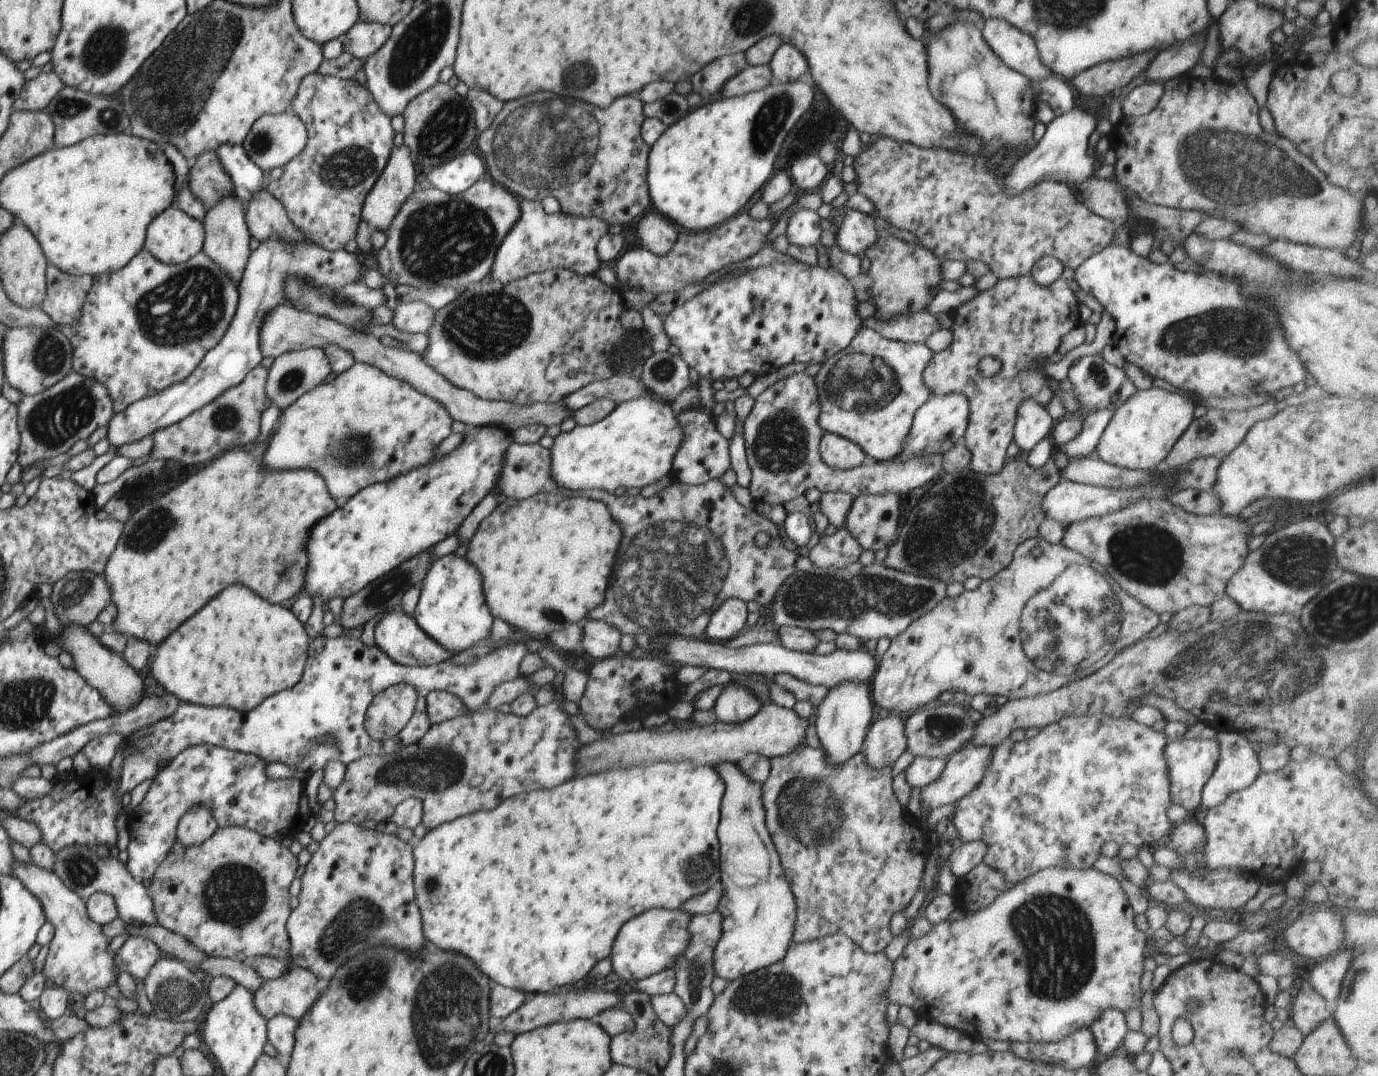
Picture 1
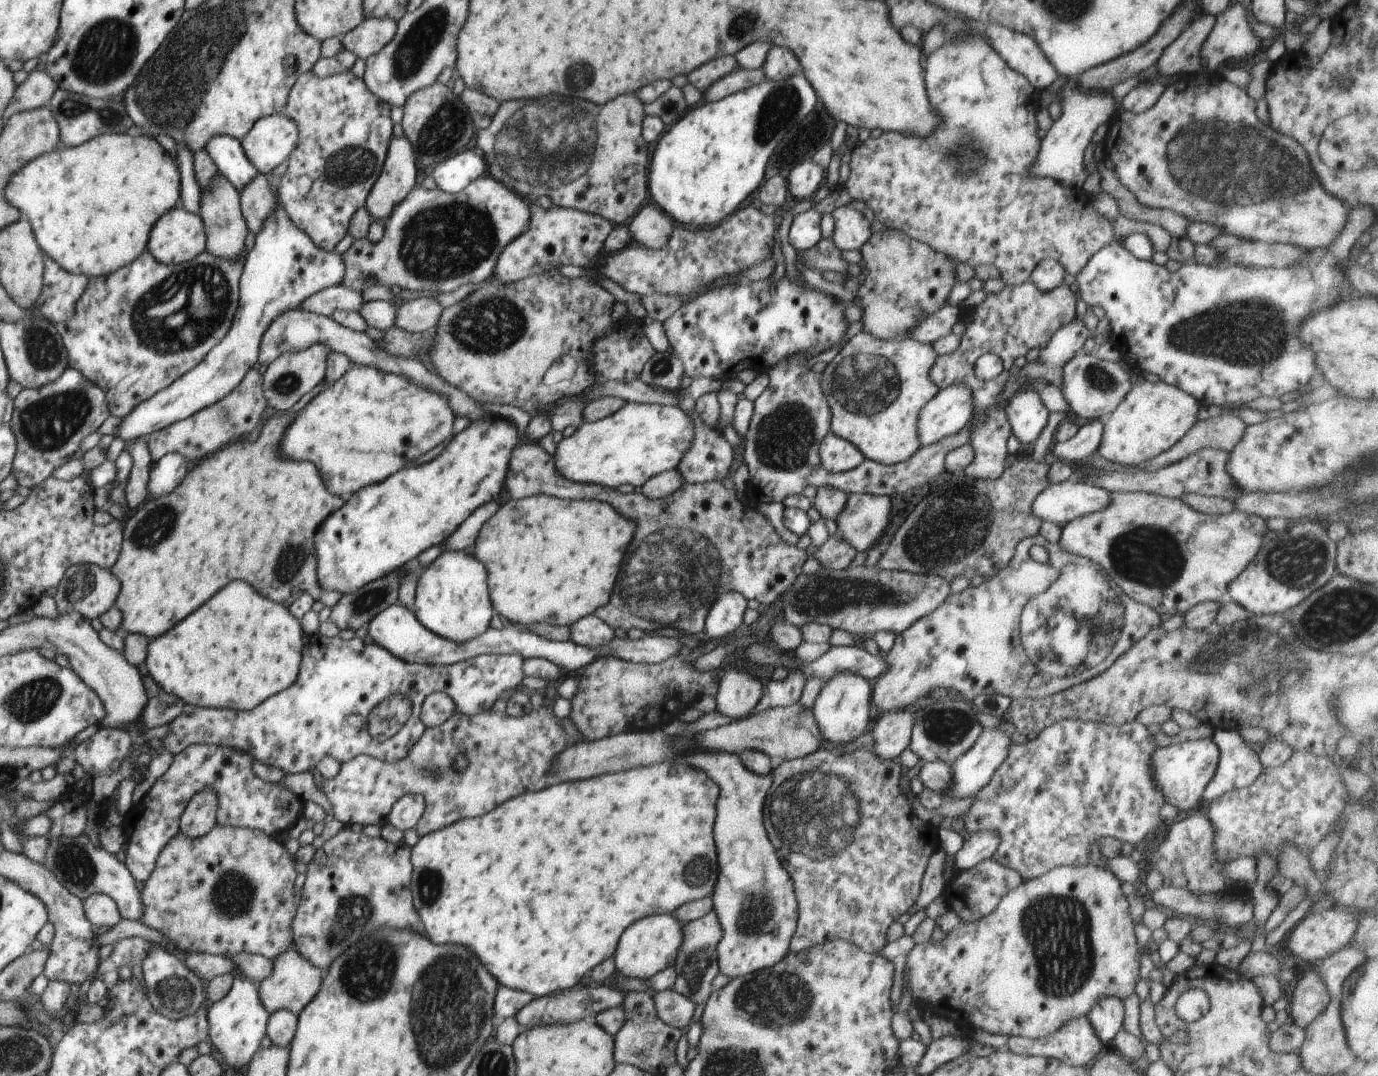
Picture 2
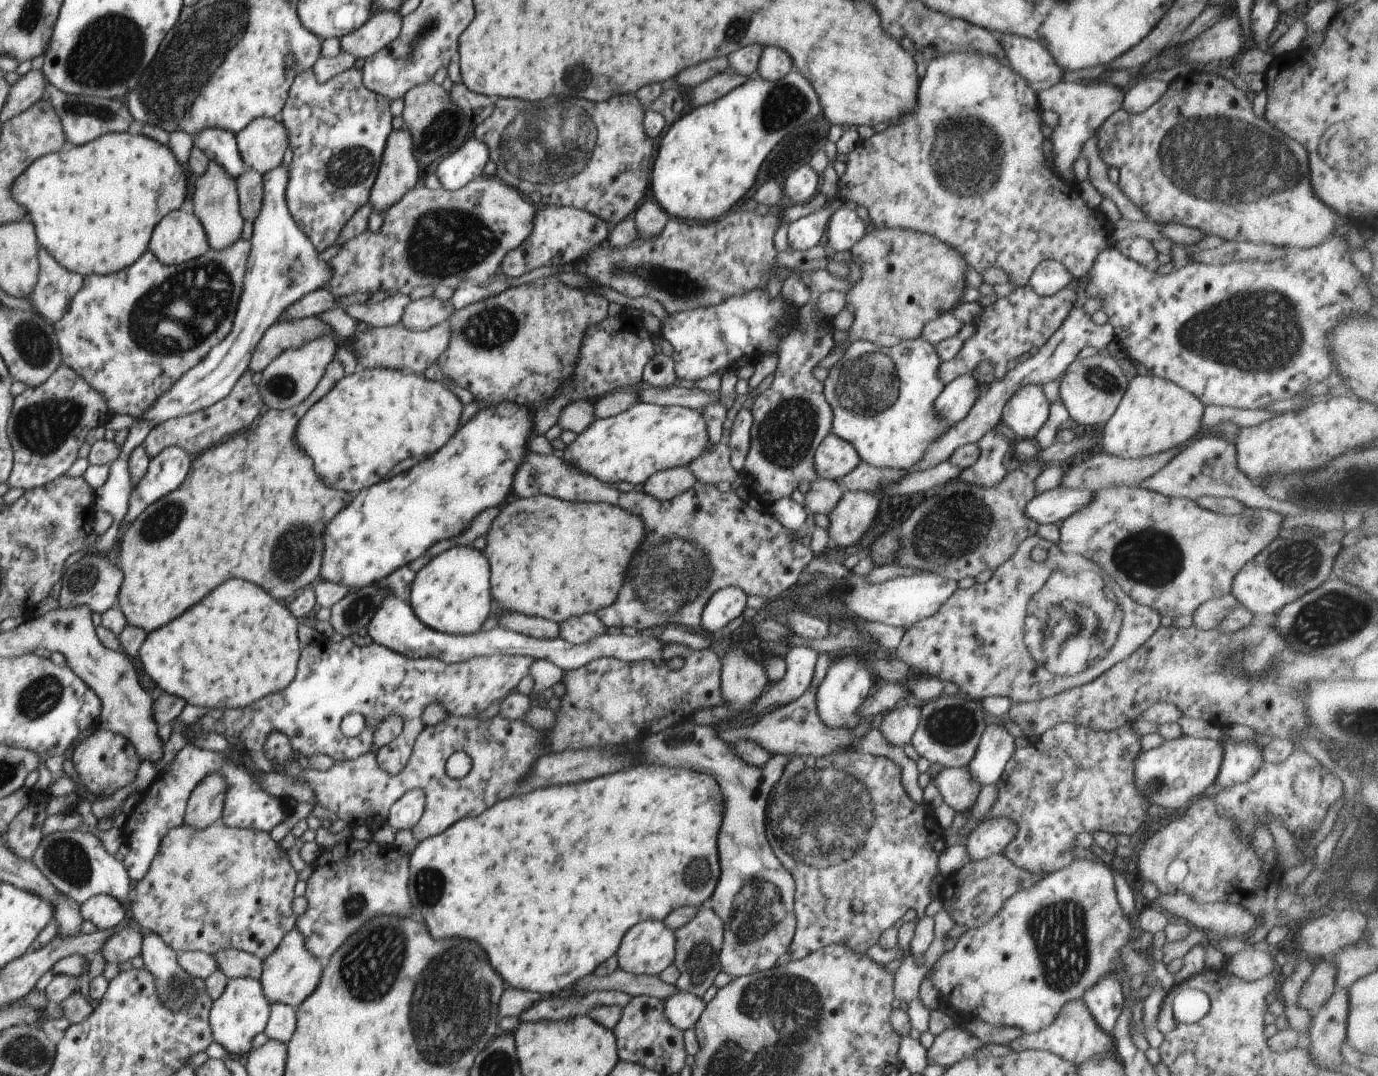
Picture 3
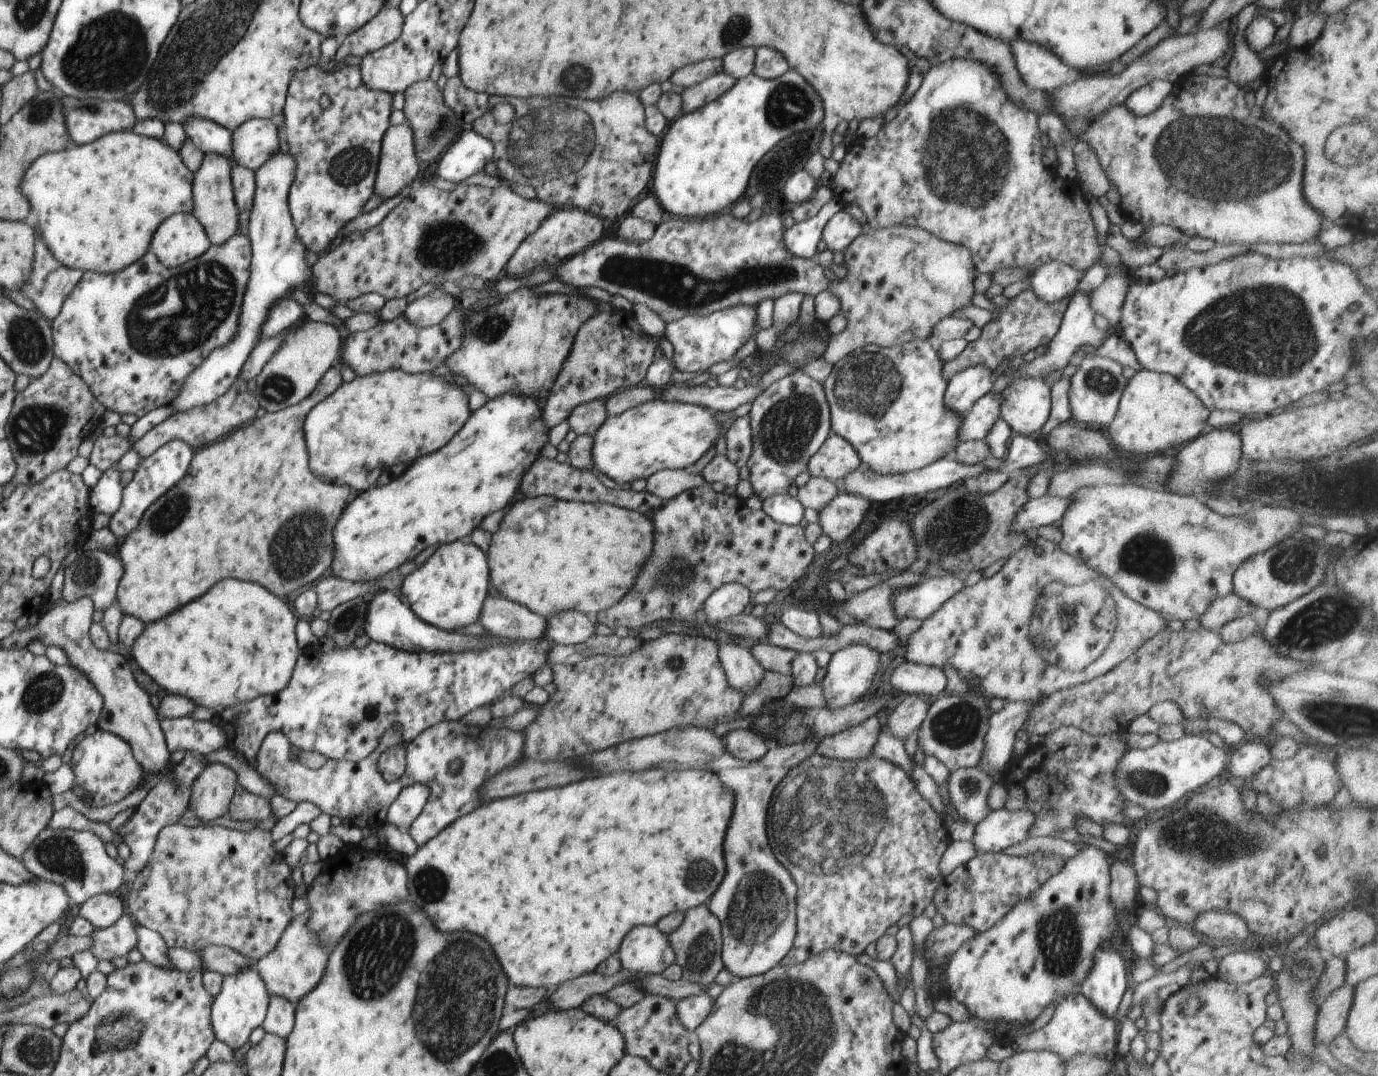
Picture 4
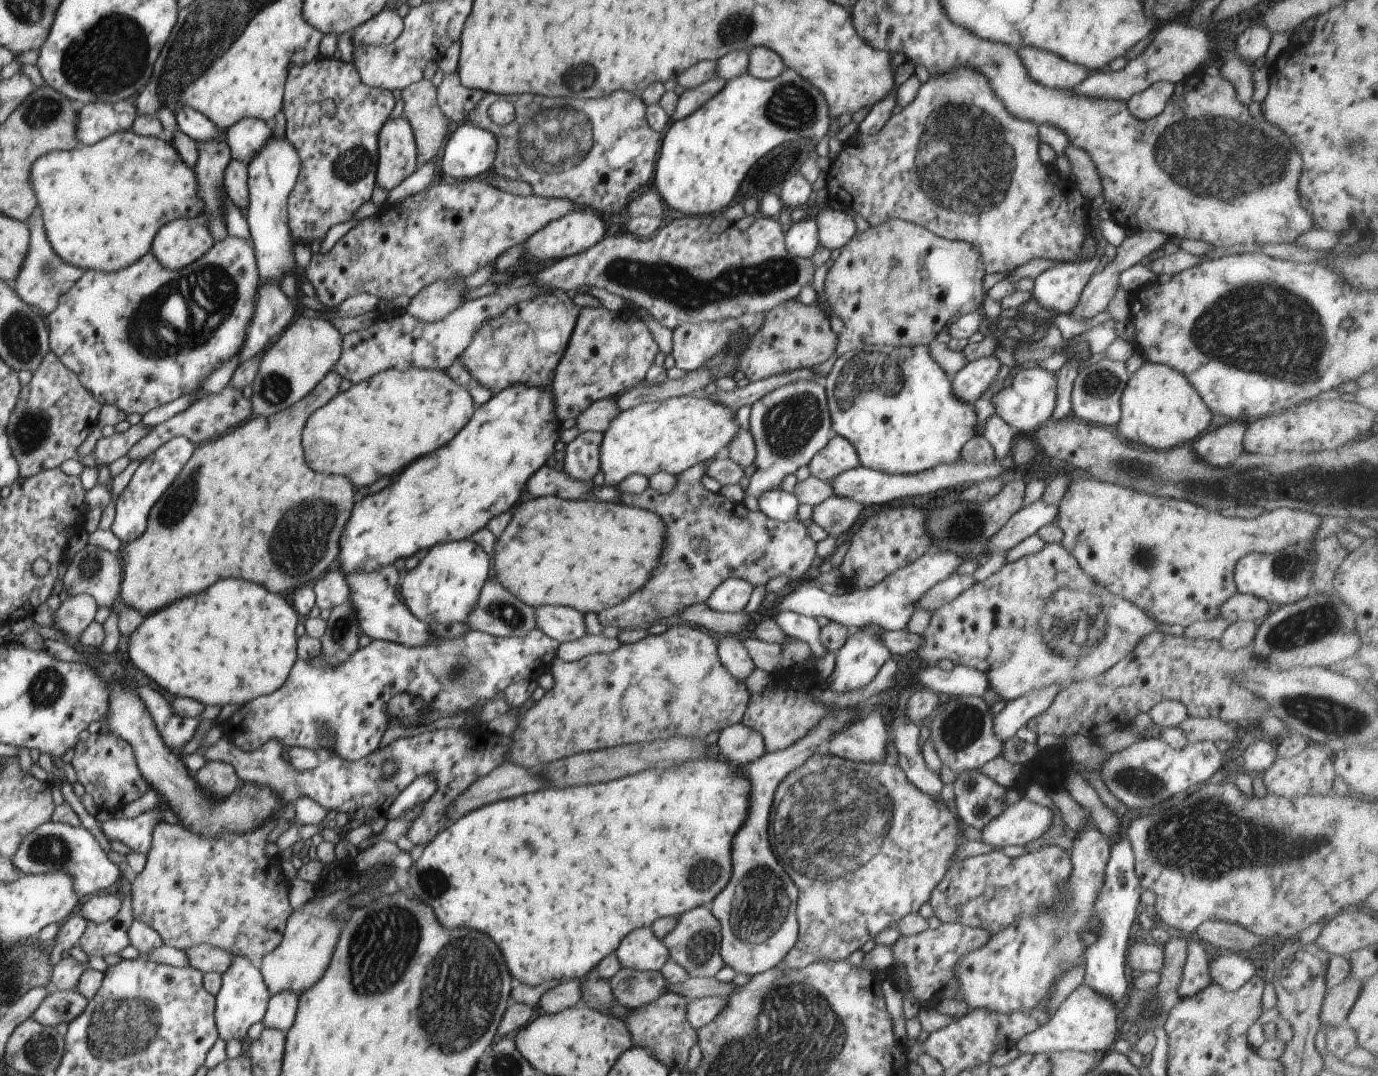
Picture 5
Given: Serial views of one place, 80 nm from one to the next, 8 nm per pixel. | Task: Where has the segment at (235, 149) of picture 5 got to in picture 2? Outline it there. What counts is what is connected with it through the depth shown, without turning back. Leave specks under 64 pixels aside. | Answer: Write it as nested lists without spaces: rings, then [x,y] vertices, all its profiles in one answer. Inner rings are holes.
[[[284,113],[259,118],[240,142],[251,163],[263,175],[288,159],[296,148],[299,130]]]

